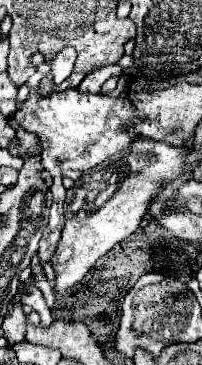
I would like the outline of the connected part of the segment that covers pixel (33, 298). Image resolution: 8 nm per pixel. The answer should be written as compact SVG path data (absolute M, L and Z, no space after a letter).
M30 286L30 288L28 288L28 292L22 296L22 304L28 304L30 308L34 308L34 310L40 314L40 320L42 320L40 324L42 324L42 326L50 326L50 322L54 320L54 318L50 316L50 308L46 306L42 292L40 292L36 286Z

